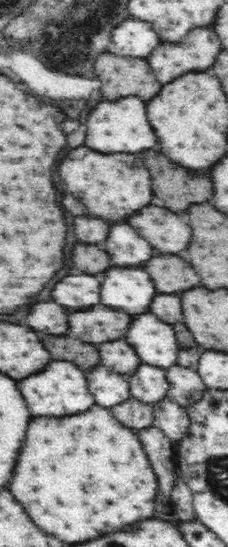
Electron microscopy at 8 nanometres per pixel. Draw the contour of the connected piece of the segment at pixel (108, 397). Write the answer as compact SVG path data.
M98 367L88 375L90 375L90 393L94 395L100 407L110 409L130 399L130 385L122 375L112 373L106 367Z

